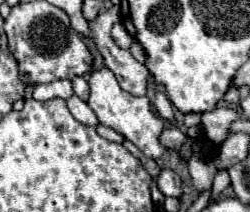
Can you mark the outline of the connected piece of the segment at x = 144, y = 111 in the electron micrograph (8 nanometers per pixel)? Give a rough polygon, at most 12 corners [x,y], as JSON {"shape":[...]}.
{"shape":[[109,69],[91,71],[87,105],[101,125],[145,157],[165,153],[165,121],[149,97],[123,91]]}

